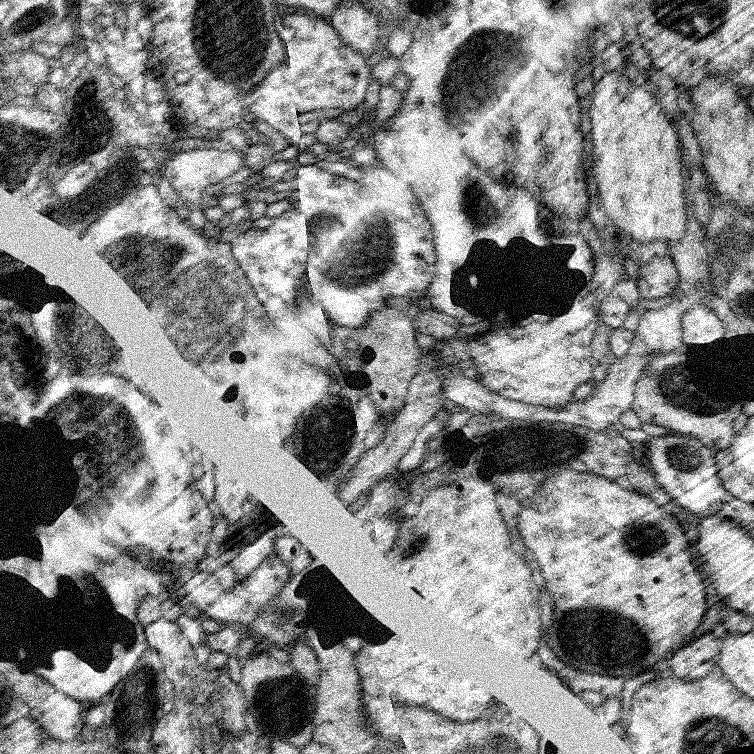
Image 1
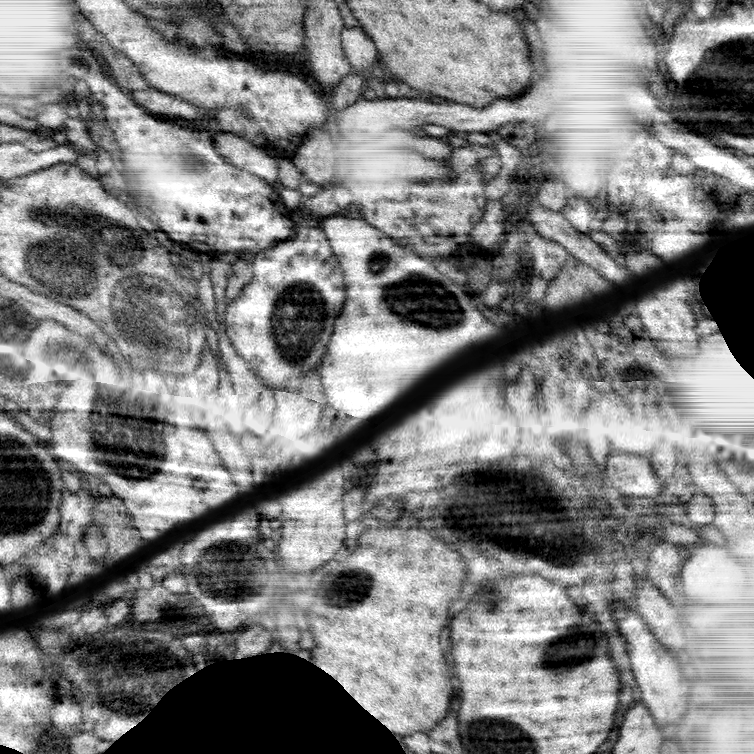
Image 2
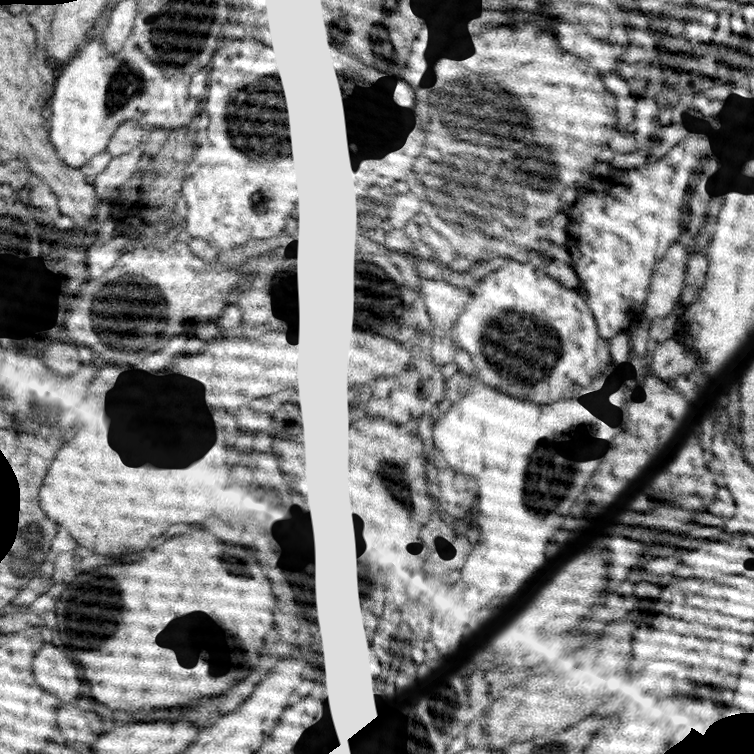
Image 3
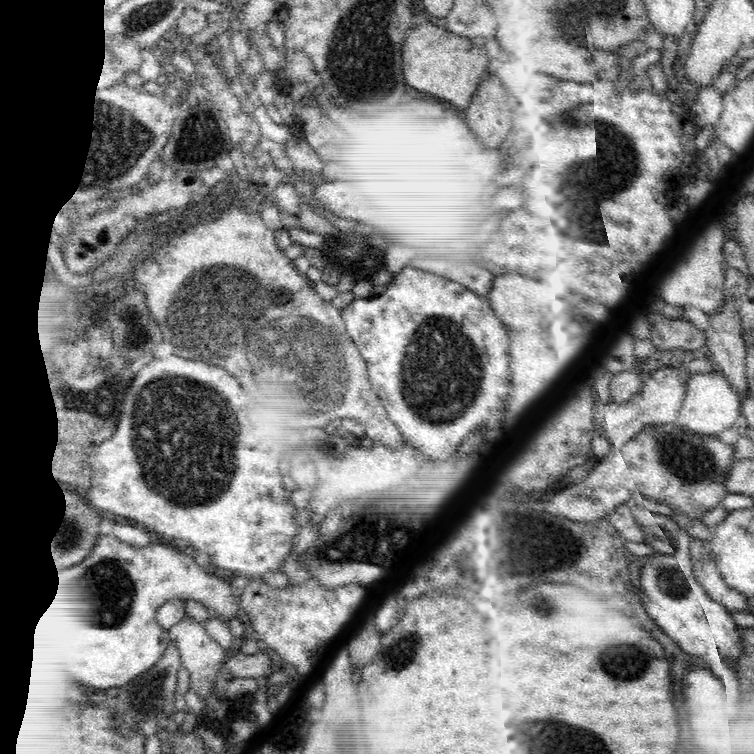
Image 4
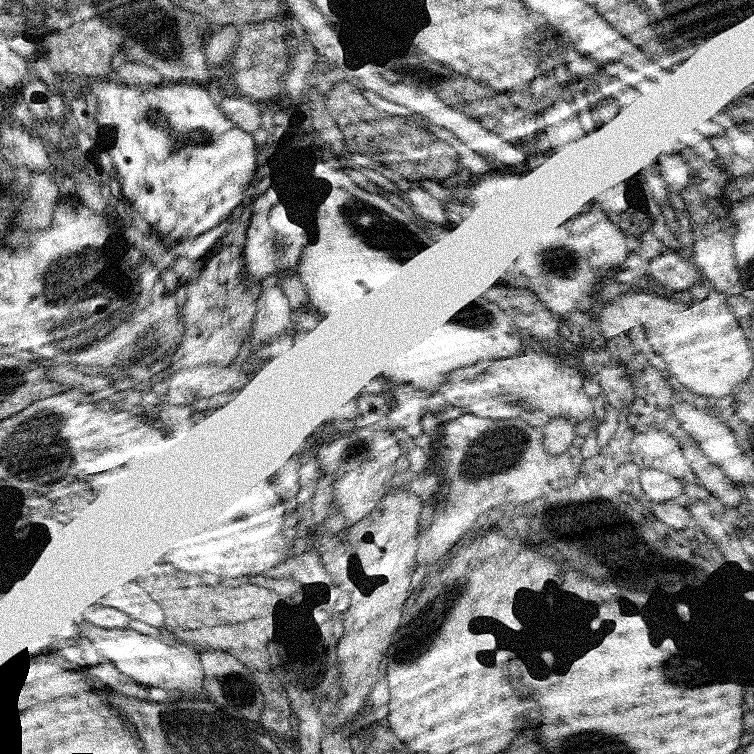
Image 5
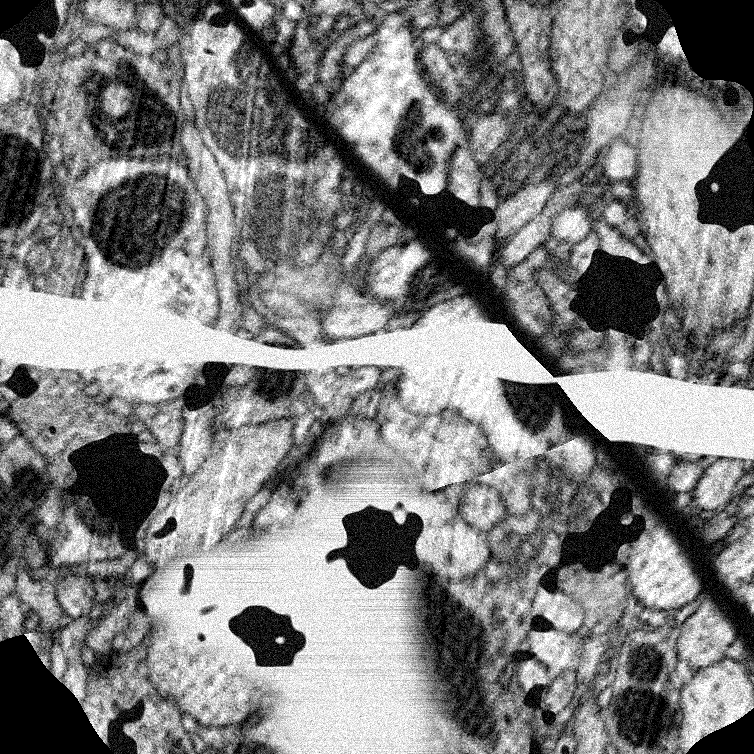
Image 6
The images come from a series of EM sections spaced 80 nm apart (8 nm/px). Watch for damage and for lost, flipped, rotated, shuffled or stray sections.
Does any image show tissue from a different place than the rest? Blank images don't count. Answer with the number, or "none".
none

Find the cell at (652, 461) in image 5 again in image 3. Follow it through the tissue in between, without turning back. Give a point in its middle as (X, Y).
(445, 629)

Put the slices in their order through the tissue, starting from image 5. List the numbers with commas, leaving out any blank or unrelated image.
5, 6, 2, 3, 4, 1

